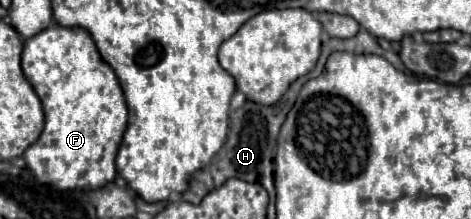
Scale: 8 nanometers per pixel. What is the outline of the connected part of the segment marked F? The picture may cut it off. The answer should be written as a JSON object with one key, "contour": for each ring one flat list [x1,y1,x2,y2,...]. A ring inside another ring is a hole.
{"contour":[[52,24,36,36,24,40,22,52,22,70,26,80,36,90,42,100,46,126,36,144,32,144,26,152,26,164,36,176,36,180,50,184,58,190,96,190,116,178,116,152,122,142,128,108,120,88,120,82,114,70,102,60,92,36,84,28,64,28,60,24]]}

